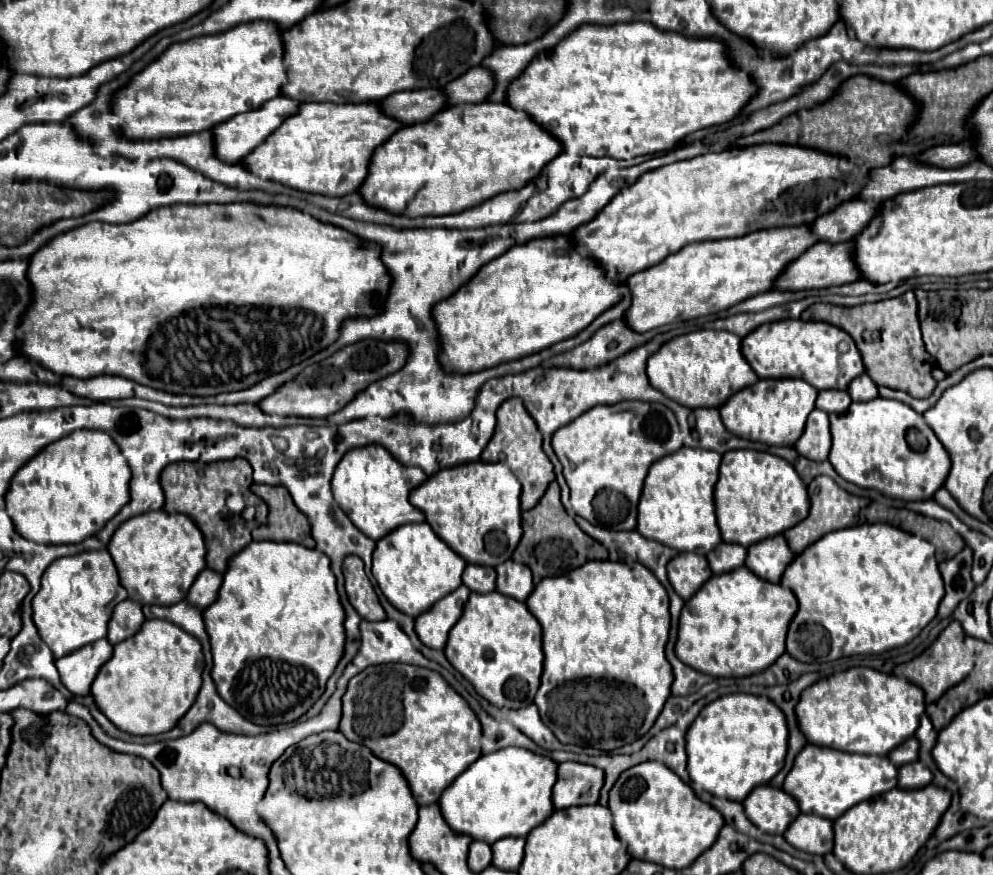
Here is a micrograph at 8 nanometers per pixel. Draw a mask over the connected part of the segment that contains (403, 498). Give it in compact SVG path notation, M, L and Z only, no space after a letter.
M378 443L350 449L342 457L332 477L332 493L352 523L374 541L400 525L424 521L424 513L408 501L410 481L406 477L406 467Z

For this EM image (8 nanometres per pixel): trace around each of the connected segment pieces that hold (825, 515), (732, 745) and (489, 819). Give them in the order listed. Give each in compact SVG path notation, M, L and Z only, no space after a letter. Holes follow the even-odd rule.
M820 475L816 477L810 485L808 485L808 495L810 495L810 501L812 501L812 507L810 507L810 515L798 523L796 527L788 529L784 533L784 537L788 539L790 547L800 553L804 551L808 545L816 543L820 537L824 537L826 533L832 533L832 531L838 531L838 529L846 529L846 527L852 527L858 523L858 513L860 513L860 505L858 505L858 497L846 493L842 487L836 485L834 479L826 477L826 475ZM840 517L842 517L842 523L840 523Z
M724 695L706 705L686 733L692 783L712 795L748 795L754 787L770 783L784 767L786 751L788 725L784 713L766 695Z
M506 747L476 759L442 793L438 805L446 823L478 841L494 843L504 837L526 837L534 827L554 813L552 787L556 783L558 763L528 749Z

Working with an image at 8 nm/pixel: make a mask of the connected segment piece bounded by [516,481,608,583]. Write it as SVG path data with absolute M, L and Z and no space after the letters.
M550 483L546 495L540 499L540 503L530 511L532 515L532 529L526 535L526 541L522 541L516 549L516 555L520 557L522 563L526 563L532 569L534 575L534 583L540 583L544 577L558 577L558 575L566 575L572 569L594 561L594 559L608 559L608 549L602 545L600 549L588 549L592 545L596 545L598 541L594 541L592 537L588 537L584 531L580 531L580 527L576 525L576 521L566 513L562 501L560 501L560 487L558 483Z

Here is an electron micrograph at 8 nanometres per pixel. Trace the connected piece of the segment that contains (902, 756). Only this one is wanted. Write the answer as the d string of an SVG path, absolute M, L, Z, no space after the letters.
M910 737L908 741L904 741L900 747L896 747L888 757L890 761L896 765L896 767L902 767L906 763L912 763L912 761L918 761L918 749L920 749L920 743L916 737Z

